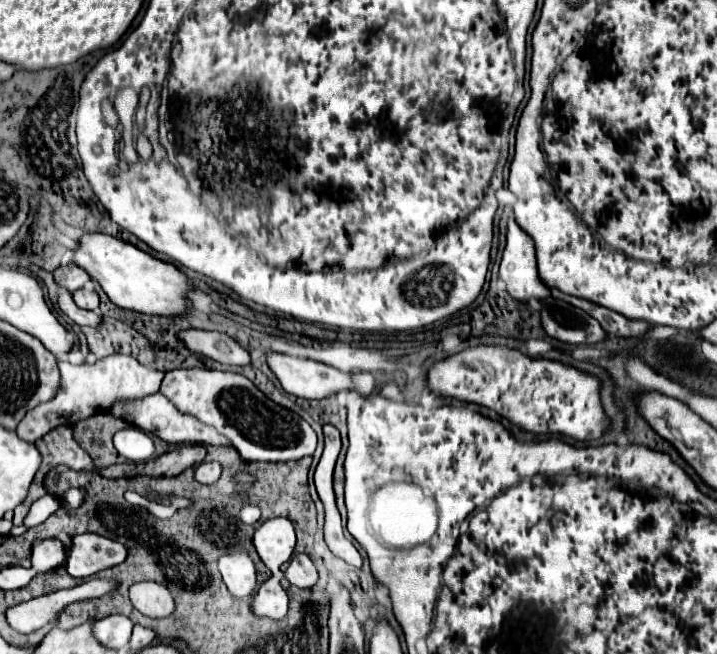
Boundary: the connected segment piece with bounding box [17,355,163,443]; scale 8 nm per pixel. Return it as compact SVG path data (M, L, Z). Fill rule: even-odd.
M111 355L111 357L99 359L93 365L89 363L71 365L67 361L57 361L57 365L61 371L59 393L55 395L55 399L43 405L37 405L31 413L27 413L27 417L17 427L17 435L27 443L35 443L39 437L47 435L51 429L59 425L73 427L81 419L87 419L99 411L103 413L111 409L117 401L135 401L135 399L153 395L159 391L159 385L163 379L163 371L145 367L129 355Z

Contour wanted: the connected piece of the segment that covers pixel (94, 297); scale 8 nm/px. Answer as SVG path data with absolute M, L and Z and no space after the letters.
M77 289L77 291L73 293L73 299L75 299L75 303L77 303L79 307L83 307L83 309L95 311L95 309L99 307L99 295L97 295L93 289Z

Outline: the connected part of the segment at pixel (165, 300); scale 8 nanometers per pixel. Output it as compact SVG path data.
M85 233L79 241L75 263L103 287L107 297L117 307L163 317L181 317L189 313L189 277L175 265L159 261L131 243L125 243L111 235Z

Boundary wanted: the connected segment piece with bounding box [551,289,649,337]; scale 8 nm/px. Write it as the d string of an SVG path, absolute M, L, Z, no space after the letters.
M551 289L551 295L555 299L567 301L567 303L583 309L585 313L591 313L591 317L595 317L609 335L617 335L617 337L641 337L641 335L645 335L649 331L649 325L647 323L643 323L643 321L631 321L631 319L623 317L621 313L615 313L615 311L605 309L601 305L595 305L591 301L565 295L565 293L557 291L557 289Z

